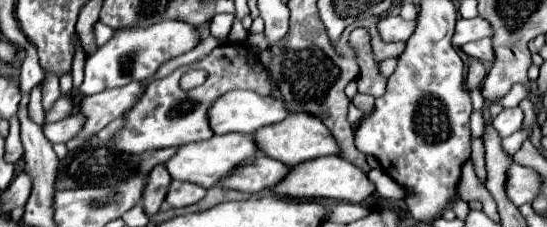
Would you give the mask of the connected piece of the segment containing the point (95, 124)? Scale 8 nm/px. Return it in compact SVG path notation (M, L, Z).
M129 83L127 87L109 89L99 95L83 97L79 111L87 117L87 123L79 131L79 135L67 143L67 149L79 147L83 141L91 139L95 133L105 129L113 119L119 119L123 113L133 109L135 103L143 97L143 93L145 93L145 85Z

